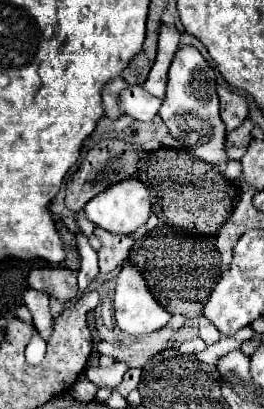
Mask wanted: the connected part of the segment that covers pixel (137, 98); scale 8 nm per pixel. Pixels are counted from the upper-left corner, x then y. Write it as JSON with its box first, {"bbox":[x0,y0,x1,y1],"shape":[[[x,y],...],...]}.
{"bbox":[119,85,161,121],"shape":[[[141,85],[125,87],[119,95],[119,109],[137,121],[151,121],[161,107],[161,99],[147,93]]]}

